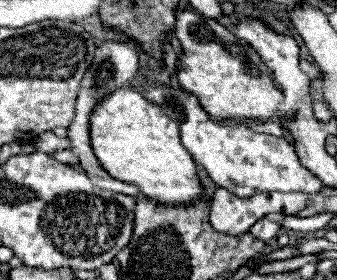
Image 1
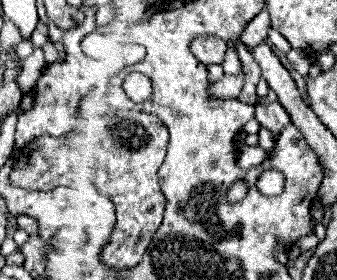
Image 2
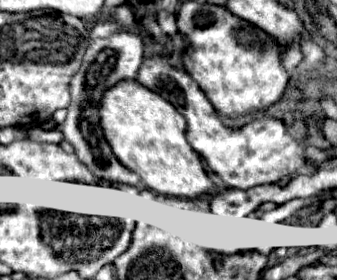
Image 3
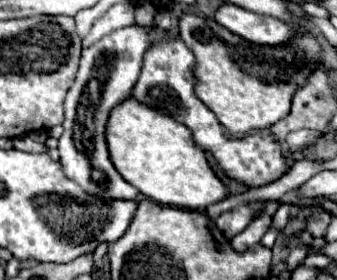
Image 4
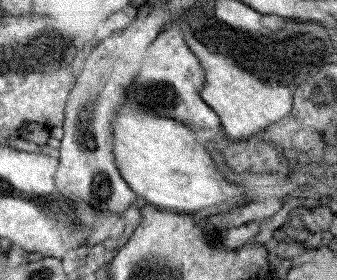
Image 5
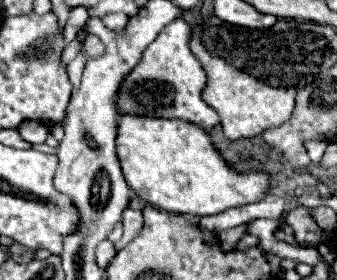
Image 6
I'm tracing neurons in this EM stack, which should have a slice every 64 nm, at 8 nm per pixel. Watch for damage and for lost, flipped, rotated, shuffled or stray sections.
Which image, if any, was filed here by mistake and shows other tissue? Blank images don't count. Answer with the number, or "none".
2

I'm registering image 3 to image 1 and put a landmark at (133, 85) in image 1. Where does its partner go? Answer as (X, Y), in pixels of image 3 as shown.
(134, 74)

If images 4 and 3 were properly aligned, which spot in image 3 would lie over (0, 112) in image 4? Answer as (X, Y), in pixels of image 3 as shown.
(3, 97)

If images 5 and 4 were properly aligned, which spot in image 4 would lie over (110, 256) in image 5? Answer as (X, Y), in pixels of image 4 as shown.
(105, 251)

